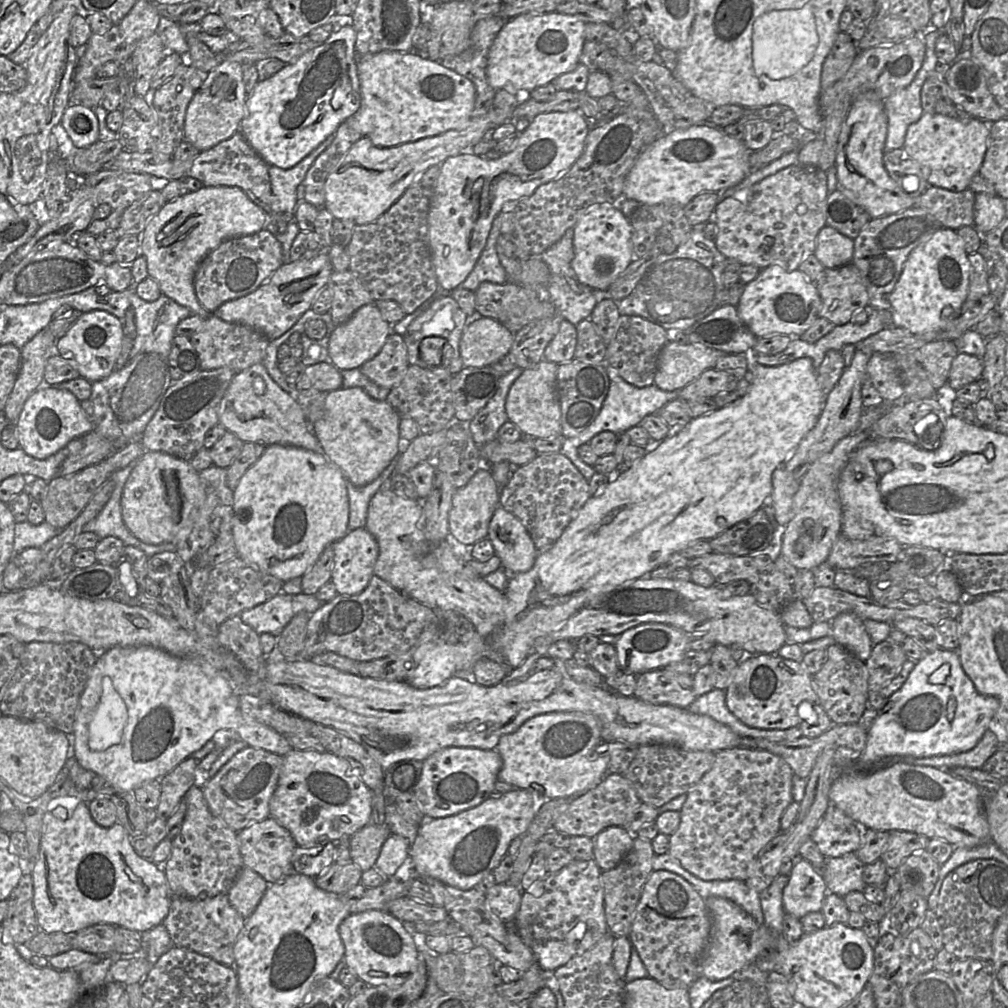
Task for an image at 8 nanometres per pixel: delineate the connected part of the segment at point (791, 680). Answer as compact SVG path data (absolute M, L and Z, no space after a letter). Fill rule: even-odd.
M758 654L738 664L733 680L725 690L725 702L730 712L747 726L773 730L799 726L799 705L802 702L818 702L812 676L800 662L778 655Z

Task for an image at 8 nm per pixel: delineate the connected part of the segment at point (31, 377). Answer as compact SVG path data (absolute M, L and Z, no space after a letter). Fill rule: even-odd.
M46 327L21 348L20 368L3 411L10 424L16 424L25 401L43 386L47 359L57 355L55 343L56 340Z

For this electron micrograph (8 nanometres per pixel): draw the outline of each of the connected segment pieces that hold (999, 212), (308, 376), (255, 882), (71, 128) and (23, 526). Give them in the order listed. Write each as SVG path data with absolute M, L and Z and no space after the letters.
M975 194L973 227L979 234L983 234L981 244L985 244L984 235L1006 217L1004 200L997 195Z
M318 363L308 366L296 384L296 390L302 391L310 388L330 392L342 388L342 372L332 363Z
M244 867L227 893L230 904L247 919L259 904L268 883L255 871Z
M69 104L60 124L77 149L87 148L99 140L98 120L91 108L80 104Z
M27 520L16 523L14 528L14 555L21 553L26 548L41 548L61 530L54 528L46 521L39 525L32 525Z

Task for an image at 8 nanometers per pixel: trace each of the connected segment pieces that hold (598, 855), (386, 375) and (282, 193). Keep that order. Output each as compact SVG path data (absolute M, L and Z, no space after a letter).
M612 826L601 831L594 841L594 860L602 871L616 867L633 846L634 834L622 826Z
M391 333L380 352L360 370L379 387L391 390L400 384L409 366L403 336Z
M335 133L329 135L311 153L290 169L269 165L269 177L272 192L272 210L275 213L295 212L298 205L297 188L305 179L306 173L334 140Z

